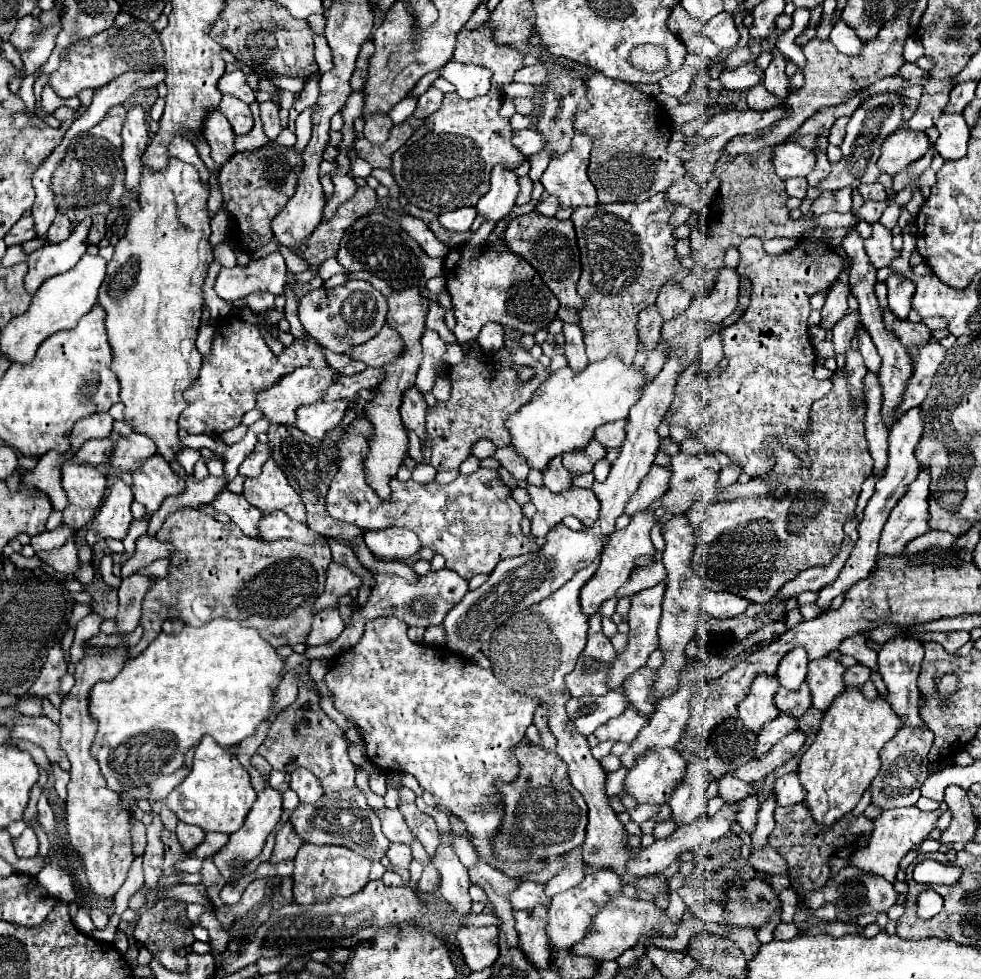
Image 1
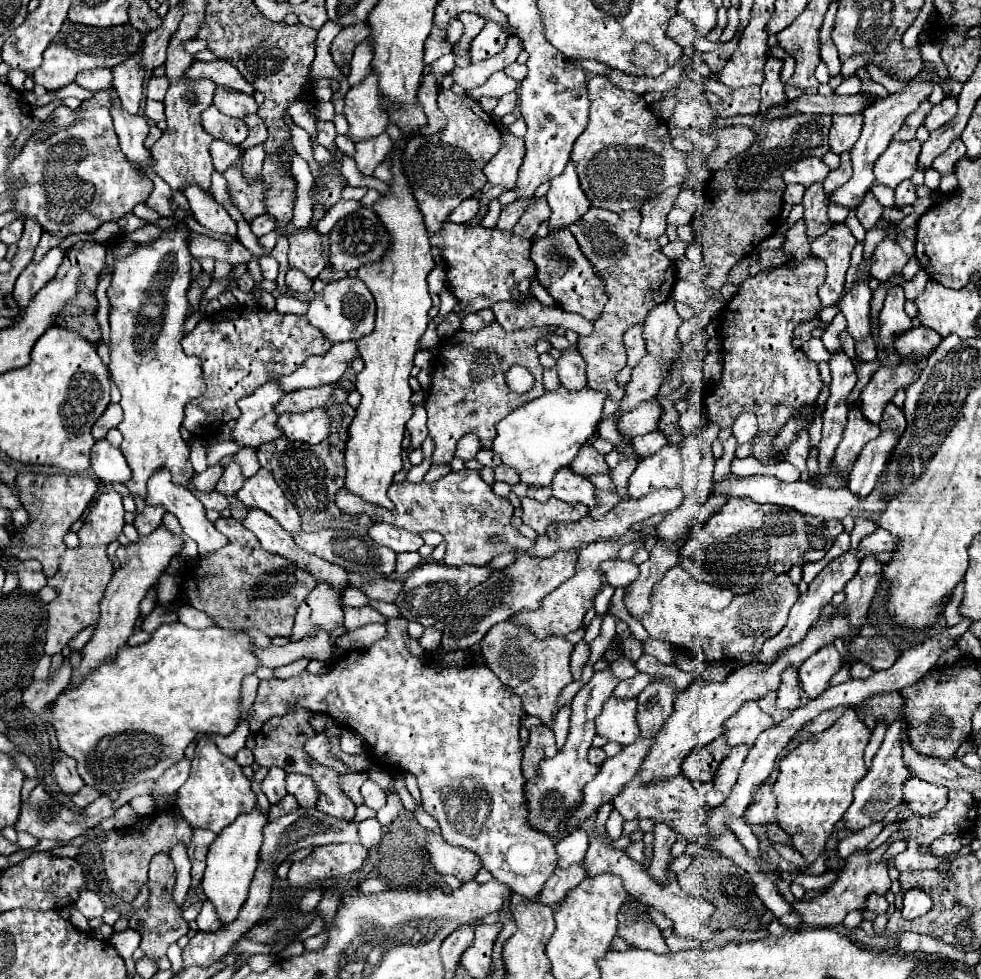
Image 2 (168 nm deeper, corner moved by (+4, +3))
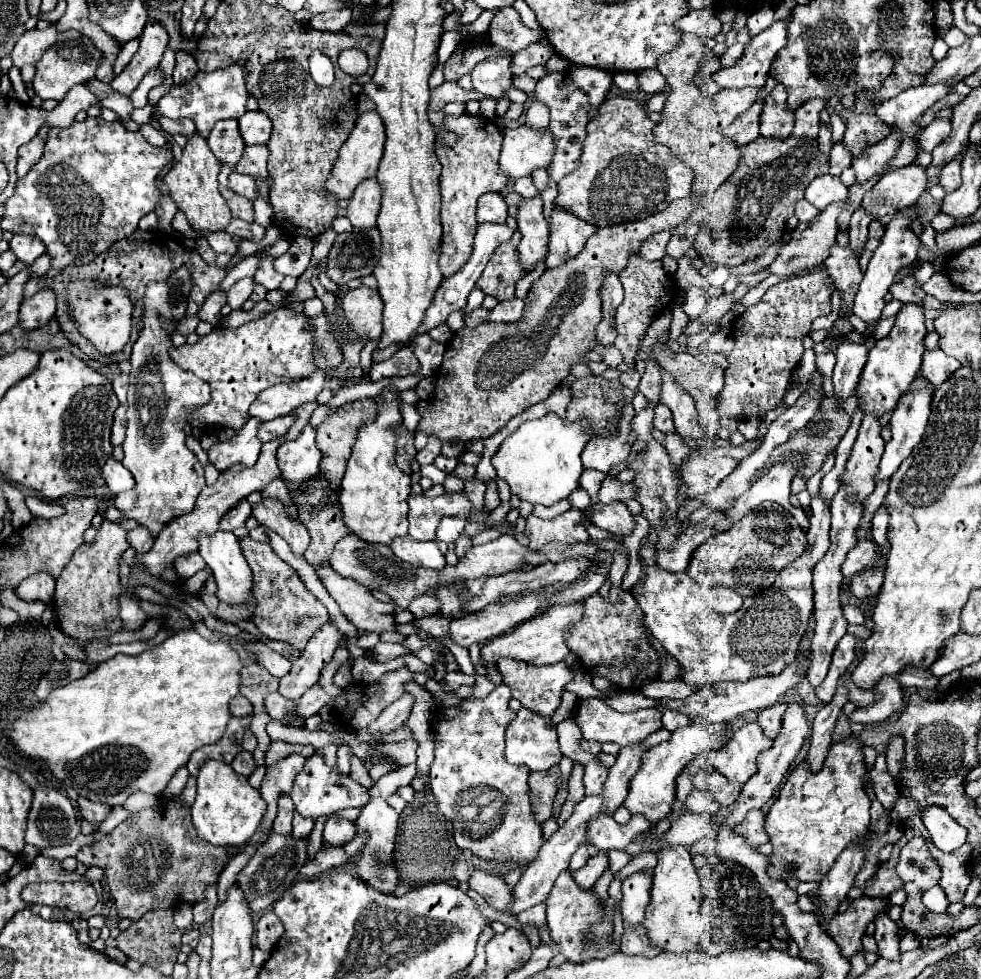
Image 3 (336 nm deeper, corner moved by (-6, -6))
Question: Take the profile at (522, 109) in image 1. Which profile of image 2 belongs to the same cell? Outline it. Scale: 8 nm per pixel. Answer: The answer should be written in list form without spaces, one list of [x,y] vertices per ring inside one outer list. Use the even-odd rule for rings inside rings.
[[[516,92],[504,94],[504,96],[498,100],[498,106],[494,108],[494,114],[498,114],[498,116],[506,116],[506,114],[514,112],[516,102],[518,102],[518,94],[516,94]]]

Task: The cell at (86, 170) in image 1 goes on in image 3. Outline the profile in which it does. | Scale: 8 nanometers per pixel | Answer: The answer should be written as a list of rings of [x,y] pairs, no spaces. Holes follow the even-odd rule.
[[[88,117],[86,121],[74,125],[50,129],[50,139],[46,142],[42,159],[30,169],[26,177],[18,179],[16,193],[12,199],[8,199],[6,215],[2,219],[4,231],[40,237],[46,245],[46,253],[50,255],[54,269],[92,263],[118,239],[132,235],[138,229],[140,217],[156,209],[160,193],[156,191],[154,181],[156,175],[172,161],[172,153],[168,149],[150,145],[140,132],[128,131],[118,121],[107,122],[100,117]]]

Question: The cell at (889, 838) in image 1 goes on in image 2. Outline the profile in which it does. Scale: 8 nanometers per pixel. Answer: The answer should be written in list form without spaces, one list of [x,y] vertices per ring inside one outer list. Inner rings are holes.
[[[864,848],[864,850],[856,850],[852,852],[844,862],[844,868],[838,872],[838,880],[826,890],[826,894],[814,898],[814,900],[808,900],[808,902],[796,902],[794,904],[794,910],[800,912],[800,918],[808,924],[808,926],[814,926],[814,928],[824,928],[824,926],[836,926],[840,924],[846,914],[850,910],[856,910],[856,908],[864,908],[864,900],[868,894],[876,892],[876,894],[886,894],[886,890],[890,890],[890,876],[888,876],[888,866],[886,866],[886,860],[880,860],[880,862],[870,862],[870,854],[872,850]]]

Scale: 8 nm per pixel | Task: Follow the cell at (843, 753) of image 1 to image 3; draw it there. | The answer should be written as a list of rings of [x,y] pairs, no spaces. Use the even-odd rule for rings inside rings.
[[[848,737],[840,743],[834,743],[828,749],[828,757],[818,773],[812,773],[806,763],[800,763],[790,775],[784,787],[778,793],[776,803],[770,807],[766,815],[764,829],[772,843],[772,855],[770,855],[770,877],[772,879],[788,879],[796,877],[798,881],[820,881],[830,867],[834,865],[834,859],[858,839],[858,835],[866,835],[870,827],[870,799],[862,787],[862,777],[866,773],[864,767],[864,755],[862,755],[862,743]]]

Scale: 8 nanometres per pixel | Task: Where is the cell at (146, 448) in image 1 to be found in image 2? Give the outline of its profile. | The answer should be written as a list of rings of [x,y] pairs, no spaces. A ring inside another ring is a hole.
[[[106,438],[92,446],[92,470],[102,482],[128,482],[132,474],[122,450]]]

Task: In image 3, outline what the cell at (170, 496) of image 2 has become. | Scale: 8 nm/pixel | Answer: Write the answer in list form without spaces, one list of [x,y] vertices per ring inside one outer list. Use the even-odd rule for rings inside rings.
[[[216,531],[210,537],[204,535],[204,537],[200,537],[200,549],[198,551],[204,557],[206,565],[214,573],[214,581],[218,587],[216,597],[228,605],[244,605],[252,613],[256,607],[254,595],[252,595],[252,571],[250,571],[244,555],[242,555],[242,549],[240,549],[236,535],[228,533],[228,531]]]

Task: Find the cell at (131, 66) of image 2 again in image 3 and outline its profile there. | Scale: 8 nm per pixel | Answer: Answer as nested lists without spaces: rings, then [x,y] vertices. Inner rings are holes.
[[[150,19],[140,35],[140,49],[138,53],[134,55],[134,59],[126,65],[126,69],[116,75],[110,83],[110,87],[114,87],[114,91],[122,93],[122,95],[130,95],[138,83],[142,81],[142,77],[158,67],[160,59],[162,59],[162,53],[168,45],[168,31],[164,29],[164,25],[160,21],[154,21]]]

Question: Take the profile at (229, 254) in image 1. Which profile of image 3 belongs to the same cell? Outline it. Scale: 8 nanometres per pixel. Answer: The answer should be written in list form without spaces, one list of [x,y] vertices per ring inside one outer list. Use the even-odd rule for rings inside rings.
[[[216,291],[216,293],[208,295],[208,299],[204,301],[204,305],[202,305],[200,311],[198,311],[200,321],[206,321],[206,323],[210,323],[212,327],[216,327],[216,325],[220,323],[220,319],[222,319],[220,307],[222,307],[224,303],[226,303],[226,295],[224,295],[224,293]]]

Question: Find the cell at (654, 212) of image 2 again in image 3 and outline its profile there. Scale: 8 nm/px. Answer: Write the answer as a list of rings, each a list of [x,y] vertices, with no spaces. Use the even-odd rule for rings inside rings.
[[[662,231],[662,233],[654,233],[650,235],[650,239],[646,239],[646,243],[640,249],[642,259],[646,261],[658,261],[666,255],[666,245],[670,241],[670,231]]]

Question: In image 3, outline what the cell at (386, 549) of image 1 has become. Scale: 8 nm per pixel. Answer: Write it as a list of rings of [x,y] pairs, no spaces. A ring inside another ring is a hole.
[[[406,535],[406,537],[394,539],[392,551],[394,551],[394,555],[398,555],[398,559],[402,559],[414,567],[442,569],[446,565],[444,555],[440,553],[440,549],[434,541],[414,541]]]

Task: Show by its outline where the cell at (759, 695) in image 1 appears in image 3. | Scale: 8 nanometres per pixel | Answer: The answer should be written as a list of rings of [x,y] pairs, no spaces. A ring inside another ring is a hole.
[[[748,723],[734,731],[730,741],[708,755],[708,765],[734,783],[746,783],[756,767],[756,757],[770,749],[772,741],[764,737],[758,723]]]

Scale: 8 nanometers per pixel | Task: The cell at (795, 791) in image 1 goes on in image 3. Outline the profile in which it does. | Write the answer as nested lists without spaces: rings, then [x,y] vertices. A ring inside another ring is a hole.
[[[748,811],[746,819],[734,827],[734,831],[738,831],[738,835],[742,835],[750,845],[758,847],[762,843],[768,843],[768,835],[764,831],[764,813],[758,811]]]

